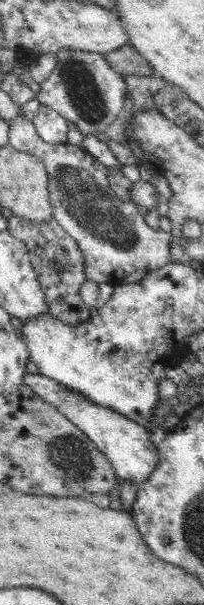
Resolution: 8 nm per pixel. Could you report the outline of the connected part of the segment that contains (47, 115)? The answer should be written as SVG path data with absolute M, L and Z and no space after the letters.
M41 104L32 122L42 140L56 144L67 143L67 135L71 128L66 123L66 118L55 109Z

